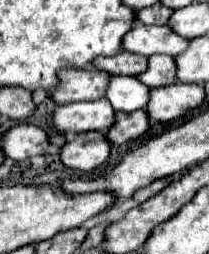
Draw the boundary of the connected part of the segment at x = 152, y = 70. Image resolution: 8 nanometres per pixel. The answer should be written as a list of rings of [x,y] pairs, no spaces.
[[[156,54],[148,58],[148,68],[136,76],[144,86],[158,88],[158,86],[170,86],[176,82],[176,64],[172,56]]]

